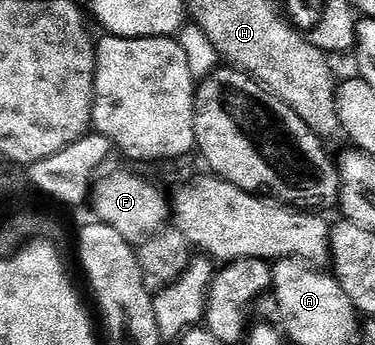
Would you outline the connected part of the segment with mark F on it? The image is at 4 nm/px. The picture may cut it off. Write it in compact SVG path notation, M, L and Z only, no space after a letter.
M111 173L108 177L100 176L92 188L89 209L95 212L94 220L98 224L113 227L113 231L117 231L121 239L132 243L142 243L148 237L155 236L169 221L168 196L166 199L159 193L157 186L150 185L145 178L137 177L133 173Z

